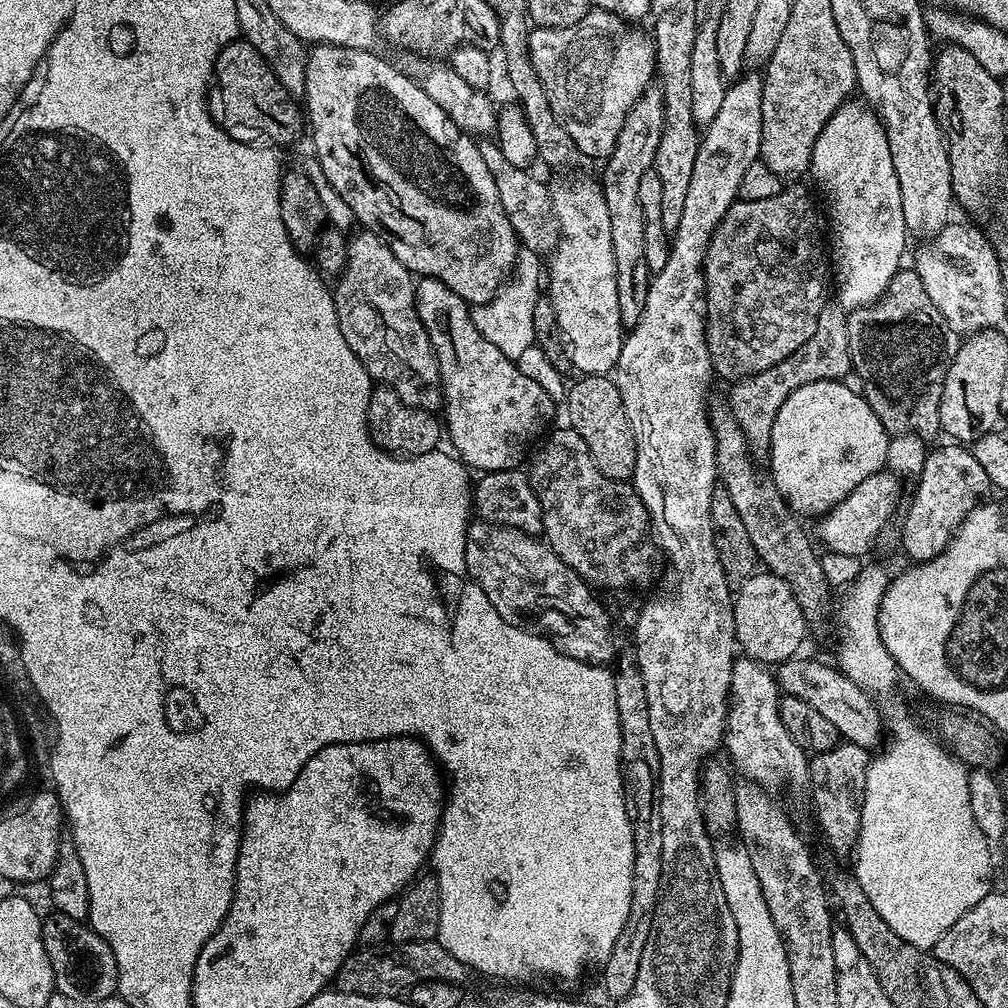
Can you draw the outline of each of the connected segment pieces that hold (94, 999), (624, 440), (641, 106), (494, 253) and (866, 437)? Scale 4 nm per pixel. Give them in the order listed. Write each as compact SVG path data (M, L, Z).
M53 911L42 920L42 942L54 970L56 992L74 998L81 1006L95 1006L106 998L117 995L118 966L110 946L83 920Z
M581 375L579 379L566 392L567 423L579 434L582 442L586 442L590 458L594 458L594 466L598 466L606 478L631 481L636 465L636 436L622 406L622 394L618 394L615 379L607 375Z
M649 86L638 98L616 139L614 150L603 161L602 187L606 210L610 210L610 242L614 246L614 266L618 278L618 306L620 322L631 330L646 310L646 296L650 273L646 266L646 222L642 218L642 202L638 202L638 185L646 173L653 171L654 154L658 138L662 138L664 125L664 95L659 87Z
M318 44L309 51L302 100L306 105L306 124L310 129L310 136L312 132L312 148L316 151L315 163L319 164L330 186L334 186L334 190L340 195L343 207L348 207L364 223L361 225L367 231L373 232L388 244L390 250L394 250L398 262L402 262L402 266L406 266L409 272L417 277L431 278L450 286L450 290L454 290L454 294L458 294L458 298L465 300L469 306L490 302L505 280L513 275L518 263L518 239L499 201L497 187L486 168L480 145L449 118L446 110L442 110L442 106L438 106L438 102L434 102L434 98L430 98L430 94L426 94L426 90L420 87L413 77L411 80L406 73L399 72L390 61L383 60L382 57L375 56L376 54L367 48L347 48L333 44Z
M823 380L810 382L794 390L794 394L790 394L786 402L782 402L772 423L770 475L789 508L804 518L823 516L835 504L842 502L846 494L850 494L850 490L858 486L858 482L866 482L866 478L881 471L888 462L888 431L882 426L882 422L878 422L878 414L874 414L863 395L846 385L839 380Z

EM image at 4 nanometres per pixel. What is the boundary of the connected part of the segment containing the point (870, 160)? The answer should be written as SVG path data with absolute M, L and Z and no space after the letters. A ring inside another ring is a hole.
M845 102L845 104L829 118L826 122L826 126L822 126L822 134L818 134L818 142L814 142L814 154L812 155L812 167L810 169L810 176L816 179L817 186L824 191L824 196L828 199L828 216L826 212L826 220L827 223L828 220L832 223L832 232L830 228L830 260L834 265L834 272L837 272L836 288L840 291L840 301L838 301L838 304L839 307L844 310L866 308L870 304L875 304L876 301L884 295L885 290L890 286L890 282L896 279L897 272L901 271L902 264L900 264L900 259L904 256L904 239L909 239L910 236L902 212L902 190L898 184L898 174L894 172L894 158L890 152L890 142L886 136L884 123L867 103L852 103L853 102Z

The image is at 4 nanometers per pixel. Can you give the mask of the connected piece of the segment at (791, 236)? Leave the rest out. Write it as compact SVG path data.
M785 186L774 198L762 198L761 200L741 200L737 199L735 204L730 206L730 210L722 218L722 222L716 227L716 232L712 235L712 240L708 243L708 253L704 259L704 298L708 301L708 314L704 317L704 337L710 350L712 359L712 371L717 377L720 376L727 382L745 380L748 376L758 374L762 370L770 370L770 366L778 366L790 354L794 354L814 334L818 326L818 318L822 310L826 307L824 300L824 275L830 272L830 264L826 259L826 232L820 229L822 216L816 213L816 204L812 201L812 196L804 188L792 188Z

